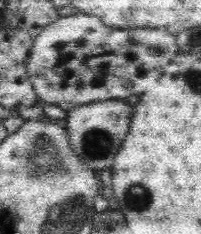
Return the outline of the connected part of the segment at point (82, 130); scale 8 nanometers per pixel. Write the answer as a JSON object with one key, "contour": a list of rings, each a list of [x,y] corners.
{"contour":[[[123,100],[91,102],[70,109],[66,117],[69,145],[81,158],[81,161],[92,170],[110,169],[113,167],[115,155],[129,131],[131,117],[133,117],[133,107]]]}

